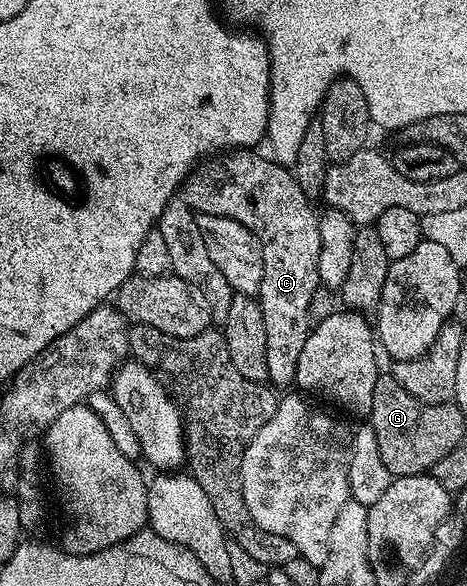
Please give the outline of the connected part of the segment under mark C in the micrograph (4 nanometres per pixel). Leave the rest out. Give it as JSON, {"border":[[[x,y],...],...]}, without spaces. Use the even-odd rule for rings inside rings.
{"border":[[[238,149],[222,154],[212,161],[202,162],[200,166],[189,172],[189,177],[185,180],[179,195],[195,213],[231,217],[239,221],[260,243],[263,257],[263,281],[259,292],[259,302],[263,309],[263,325],[267,325],[268,382],[277,388],[294,382],[295,369],[299,365],[299,353],[303,353],[303,345],[307,345],[307,337],[311,330],[308,310],[312,295],[321,281],[319,225],[317,224],[319,215],[316,210],[313,212],[309,208],[312,207],[311,201],[305,196],[303,189],[299,189],[292,170],[278,163],[268,154],[265,156],[256,155],[257,153],[253,149]]]}

